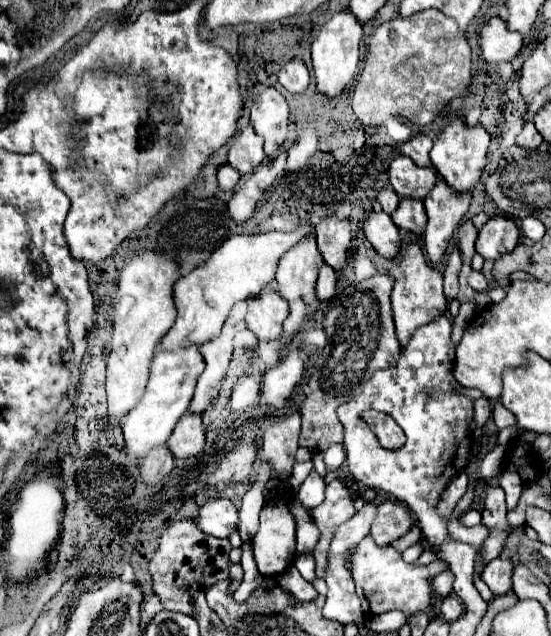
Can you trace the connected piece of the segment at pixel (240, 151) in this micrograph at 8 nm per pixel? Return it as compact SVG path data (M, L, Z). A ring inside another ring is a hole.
M246 125L240 133L234 135L230 143L228 163L234 167L240 175L252 173L262 161L264 161L264 139L252 131L252 125Z

